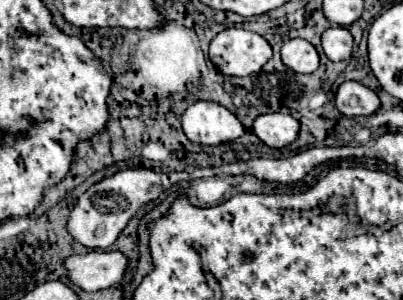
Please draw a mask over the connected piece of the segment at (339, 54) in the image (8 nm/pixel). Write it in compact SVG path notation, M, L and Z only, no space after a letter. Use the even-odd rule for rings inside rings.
M328 27L322 33L322 49L330 61L342 61L352 55L352 35L346 27Z

